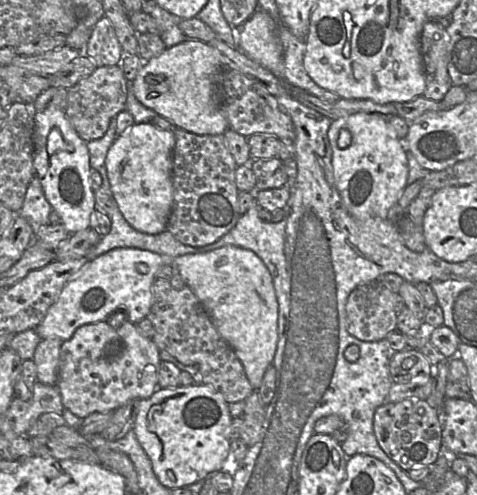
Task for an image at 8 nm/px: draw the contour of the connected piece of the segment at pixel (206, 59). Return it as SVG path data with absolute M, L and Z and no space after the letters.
M186 39L163 53L143 61L136 77L130 83L135 97L147 108L172 122L176 127L197 135L223 135L229 128L221 108L221 77L228 70L219 51L207 42Z

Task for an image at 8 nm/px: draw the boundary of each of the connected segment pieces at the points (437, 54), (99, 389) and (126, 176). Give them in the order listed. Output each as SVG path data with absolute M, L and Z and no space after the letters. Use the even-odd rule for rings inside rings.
M436 21L424 23L420 35L420 49L426 80L422 96L440 102L452 87L447 70L447 47L449 38L446 29Z
M103 320L79 327L73 336L62 342L58 368L57 387L64 408L84 419L93 413L114 412L132 399L147 399L158 388L160 350L154 341L139 331L137 324L126 320L120 327L113 328ZM147 365L156 367L156 372L146 372Z
M134 123L116 136L109 148L105 165L112 195L131 227L151 235L167 229L173 204L173 151L175 134L150 123Z

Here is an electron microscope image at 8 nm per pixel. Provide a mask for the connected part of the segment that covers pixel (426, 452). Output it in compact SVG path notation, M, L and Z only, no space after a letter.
M408 398L387 402L377 408L373 426L381 449L404 471L431 466L437 460L442 446L442 416L426 400Z

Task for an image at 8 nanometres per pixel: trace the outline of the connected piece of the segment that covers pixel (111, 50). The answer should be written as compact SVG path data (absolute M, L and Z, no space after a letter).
M107 17L100 18L93 27L83 54L97 67L118 65L121 61L123 50L114 27Z

